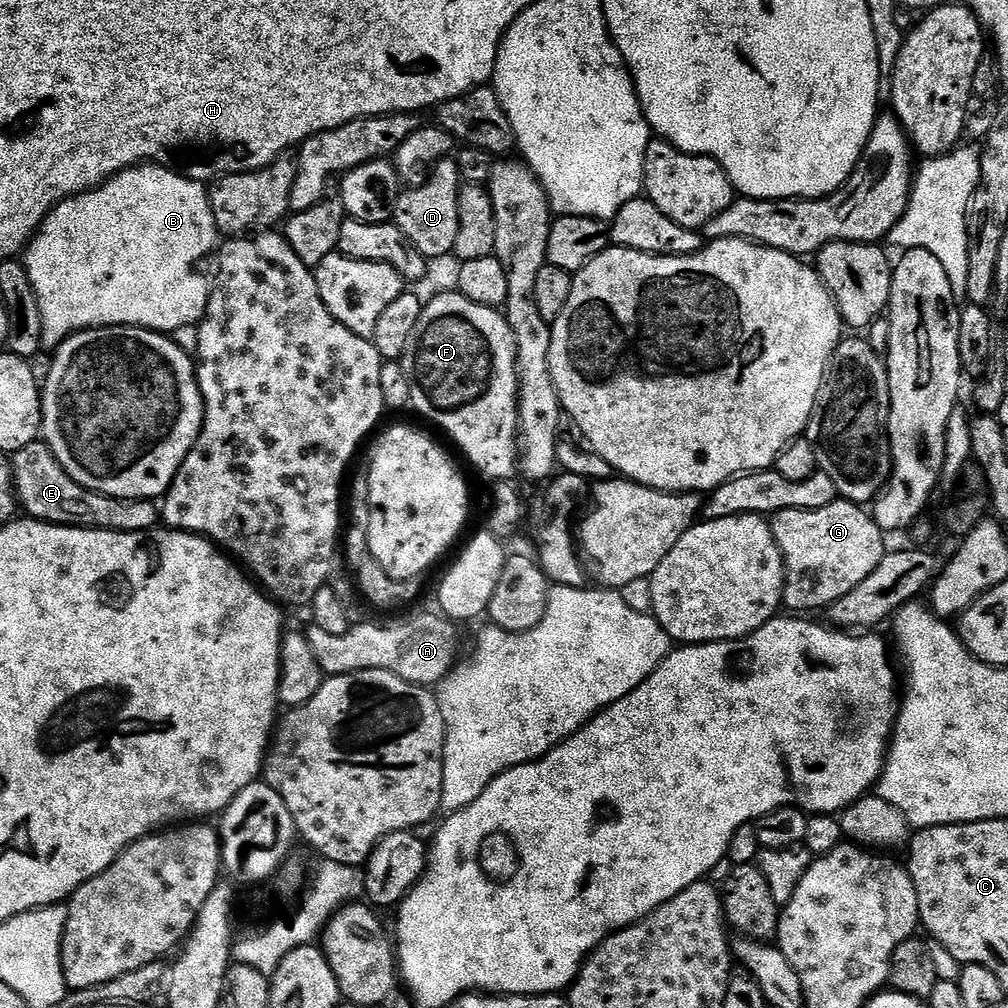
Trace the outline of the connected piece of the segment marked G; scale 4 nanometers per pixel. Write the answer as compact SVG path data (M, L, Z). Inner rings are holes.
M837 498L830 506L822 506L822 510L782 510L771 517L772 533L776 539L778 550L784 559L784 594L782 604L785 609L793 608L796 614L812 614L815 608L827 609L828 605L850 594L858 582L864 581L882 562L886 554L884 529L876 525L876 521L861 505L851 500Z

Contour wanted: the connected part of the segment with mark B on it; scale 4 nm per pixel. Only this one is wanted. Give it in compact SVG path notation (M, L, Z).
M145 162L134 168L127 168L125 172L119 172L99 188L91 188L88 192L79 192L76 196L69 196L61 204L49 212L48 217L40 223L39 230L35 236L28 241L22 252L22 263L28 271L30 282L34 286L34 294L38 298L38 306L42 314L42 338L41 345L45 349L55 350L67 336L73 336L76 332L84 332L87 328L114 328L123 326L125 328L148 328L151 332L162 332L171 334L178 330L178 326L199 325L204 317L204 311L208 305L208 294L210 291L209 277L195 272L192 267L207 254L215 249L218 244L218 233L214 214L208 197L209 189L201 181L191 180L188 176L182 176L179 172L166 168L155 162Z

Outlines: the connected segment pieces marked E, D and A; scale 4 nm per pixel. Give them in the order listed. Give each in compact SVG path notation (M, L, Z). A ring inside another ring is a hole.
M43 439L30 442L30 446L22 446L22 450L11 453L12 486L21 509L24 508L33 520L44 520L48 524L65 524L71 528L101 528L111 532L150 532L161 523L160 508L151 500L119 500L106 494L98 494L70 478L66 470L54 458L52 451Z
M452 158L439 160L429 172L432 173L429 176L427 173L423 182L401 191L395 206L392 207L392 220L396 228L402 230L402 234L406 234L406 238L412 243L414 250L418 250L418 254L422 254L429 262L435 262L439 256L446 256L446 258L452 256L454 238L458 236L458 194L462 181L456 161Z
M435 615L416 616L405 624L384 624L381 628L376 624L360 624L357 628L355 625L341 636L326 634L326 630L312 626L306 635L325 677L377 668L398 674L398 678L411 684L436 686L457 663L457 625L443 615Z

